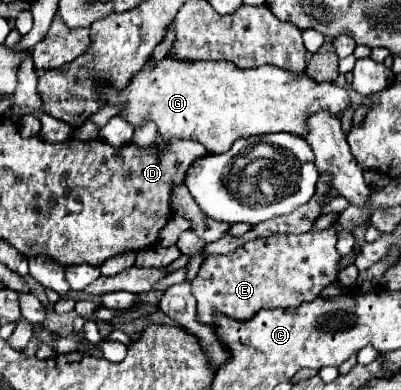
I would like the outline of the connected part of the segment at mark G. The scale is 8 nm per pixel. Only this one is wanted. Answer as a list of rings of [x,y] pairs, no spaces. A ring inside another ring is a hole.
[[[162,59],[156,67],[146,63],[142,71],[130,81],[124,91],[114,91],[112,87],[102,87],[100,91],[106,97],[106,105],[122,105],[122,117],[138,127],[144,119],[152,119],[158,125],[158,137],[162,139],[198,139],[204,147],[210,147],[212,153],[226,153],[236,139],[280,133],[288,131],[300,137],[306,137],[308,125],[306,119],[320,109],[330,111],[330,115],[340,117],[350,107],[350,97],[346,89],[334,83],[318,83],[308,75],[294,75],[276,65],[264,65],[258,69],[240,69],[230,61],[196,61],[184,63],[174,59]]]

